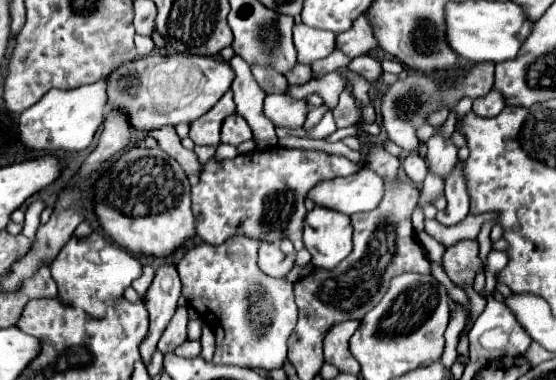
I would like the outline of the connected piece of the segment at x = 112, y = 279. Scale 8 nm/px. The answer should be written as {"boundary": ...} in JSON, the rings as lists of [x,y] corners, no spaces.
{"boundary":[[[92,232],[86,238],[72,236],[60,254],[52,260],[52,278],[58,284],[58,300],[64,306],[82,308],[92,318],[106,318],[108,306],[120,300],[124,296],[124,290],[140,274],[140,260],[98,232]]]}

